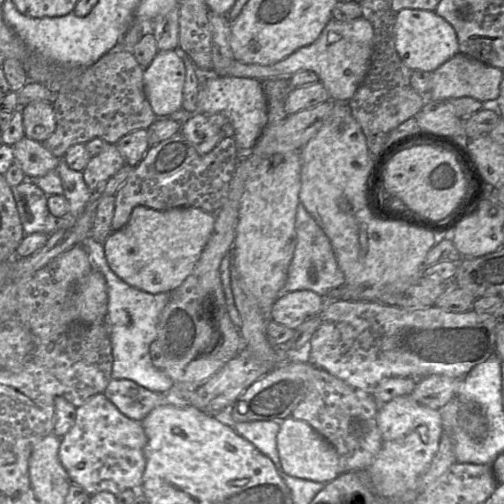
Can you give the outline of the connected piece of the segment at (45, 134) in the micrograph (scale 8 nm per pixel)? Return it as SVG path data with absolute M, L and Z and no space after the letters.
M33 101L21 108L24 134L38 142L48 139L56 129L56 117L50 101Z

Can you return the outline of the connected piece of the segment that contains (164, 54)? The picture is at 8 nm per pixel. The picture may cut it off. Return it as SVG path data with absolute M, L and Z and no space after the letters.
M158 51L150 65L144 69L144 92L157 118L167 118L182 109L186 68L175 51Z

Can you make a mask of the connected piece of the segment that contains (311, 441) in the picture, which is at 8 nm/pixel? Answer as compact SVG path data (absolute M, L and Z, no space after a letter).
M291 416L282 420L276 443L282 469L287 475L324 483L339 475L339 458L335 448L306 422Z

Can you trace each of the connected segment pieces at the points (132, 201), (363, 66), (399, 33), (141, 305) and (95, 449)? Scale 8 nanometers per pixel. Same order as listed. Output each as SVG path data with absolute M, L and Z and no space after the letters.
M180 132L150 147L115 194L112 231L124 227L137 206L155 210L196 207L216 217L228 194L237 164L237 147L233 137L222 139L206 155L199 155Z
M363 17L347 22L332 19L314 43L300 48L282 61L269 66L234 61L226 69L224 77L248 78L264 82L275 78L291 78L301 70L312 71L319 77L319 82L324 85L331 100L348 102L369 70L373 39L372 24Z
M402 9L396 15L395 49L409 69L434 72L459 53L459 43L455 29L435 11Z
M88 237L83 246L88 252L93 269L100 272L106 280L108 335L113 359L111 377L132 380L151 392L166 393L174 382L163 370L153 365L149 346L157 339L159 316L169 301L170 292L151 294L128 285L109 267L103 243Z
M100 393L76 408L74 424L61 438L58 458L71 483L82 487L90 496L102 491L118 495L129 488L140 488L146 464L143 452L146 442L141 422L123 415Z

